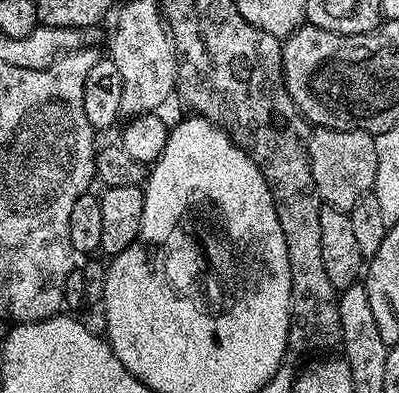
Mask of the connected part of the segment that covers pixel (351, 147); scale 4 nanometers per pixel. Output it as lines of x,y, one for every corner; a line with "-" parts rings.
352,126
347,130
313,128
309,134
309,157
311,174
322,205
349,213
362,198
373,192
377,177
377,141
374,133
362,132

